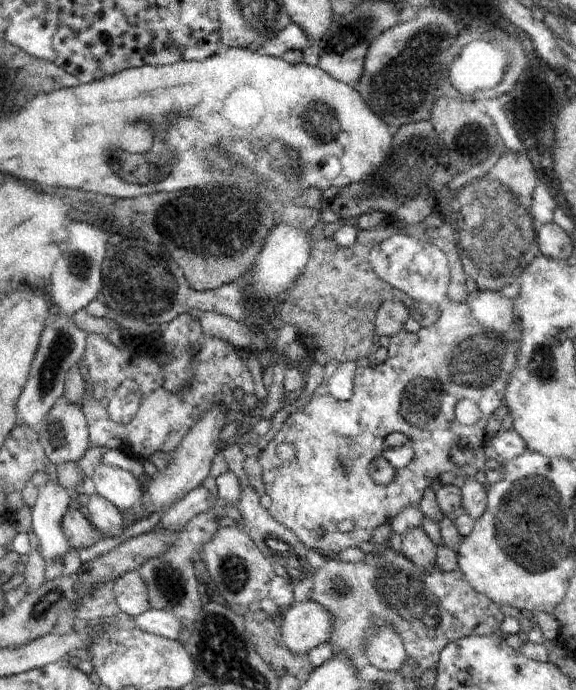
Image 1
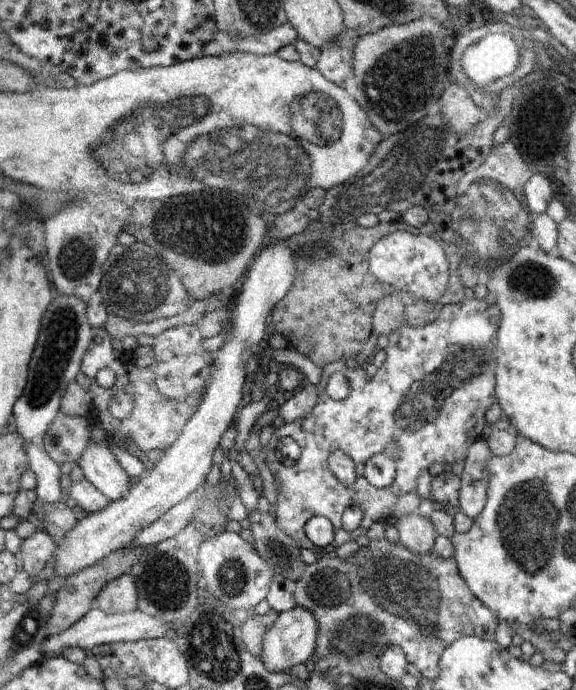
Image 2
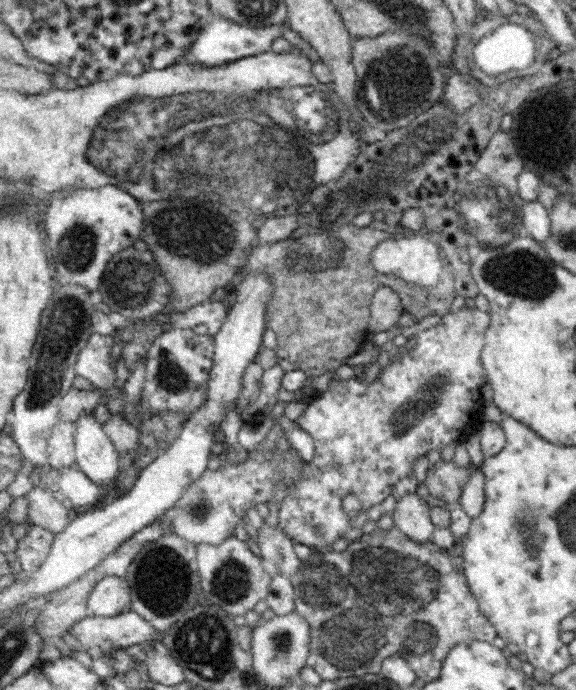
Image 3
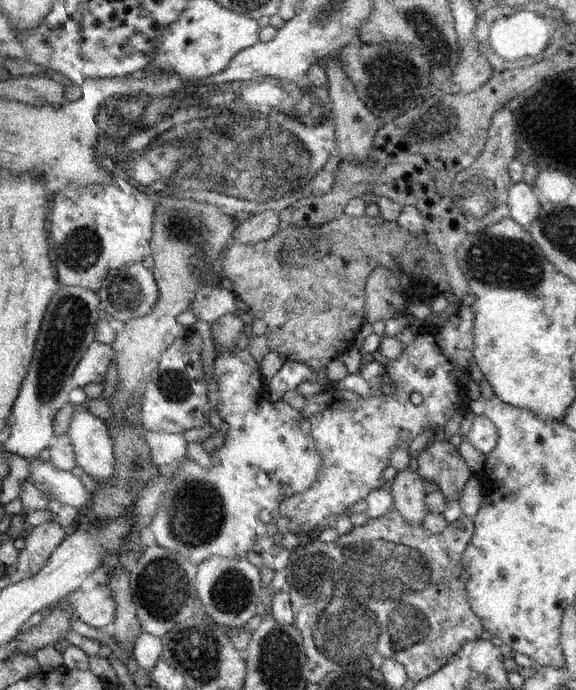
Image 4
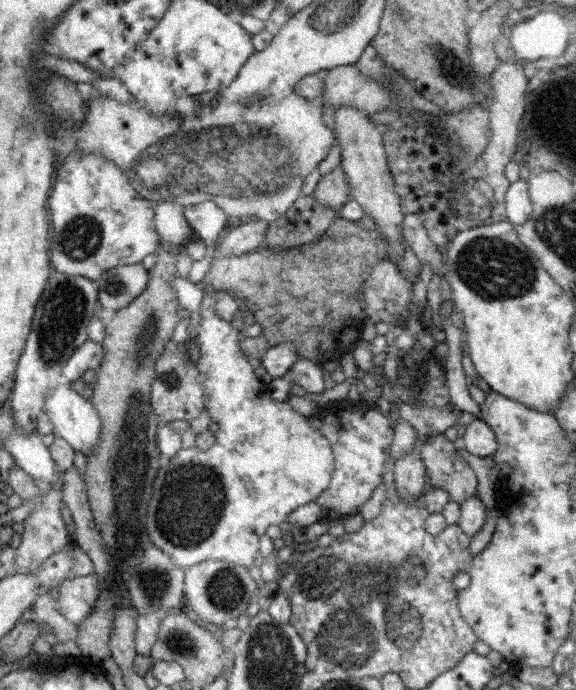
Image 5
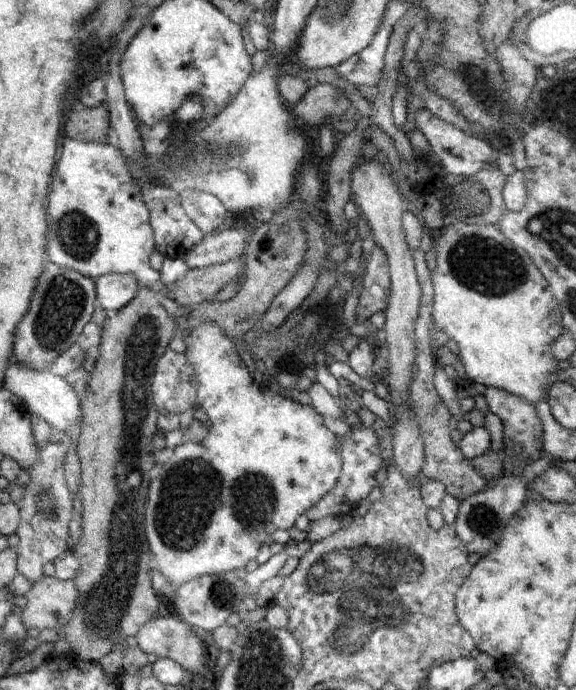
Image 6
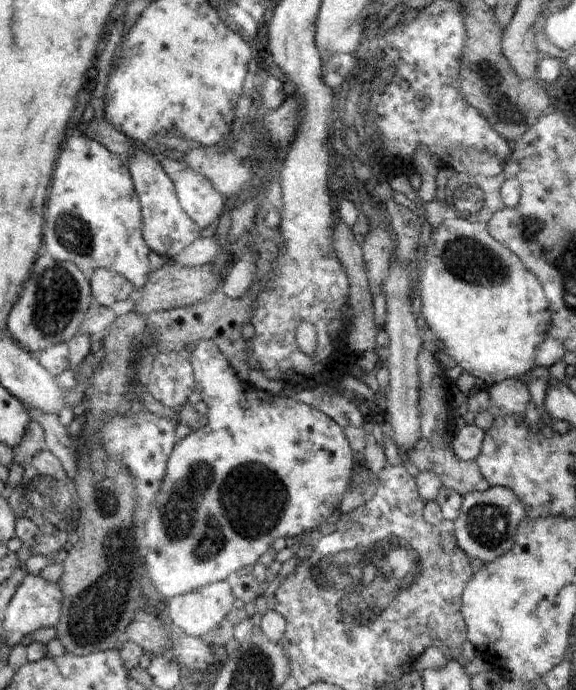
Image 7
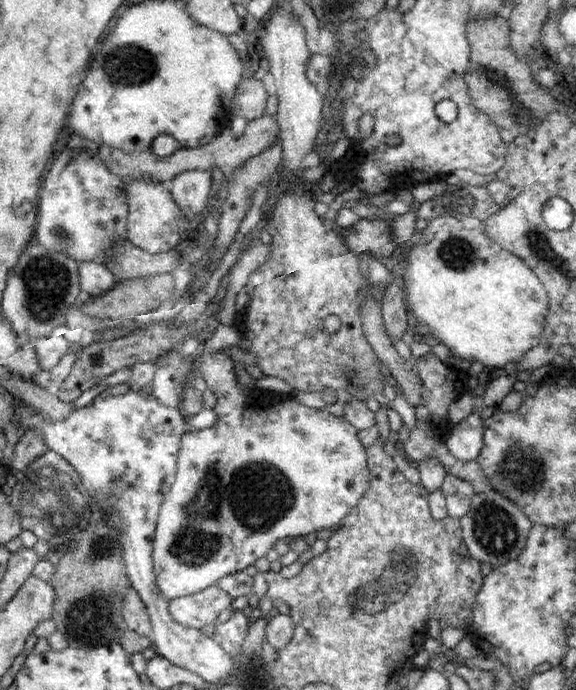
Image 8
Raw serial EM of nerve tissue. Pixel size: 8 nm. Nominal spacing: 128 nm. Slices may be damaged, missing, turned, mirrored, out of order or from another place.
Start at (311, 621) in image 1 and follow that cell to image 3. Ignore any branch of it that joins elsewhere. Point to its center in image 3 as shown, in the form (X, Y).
(280, 648)

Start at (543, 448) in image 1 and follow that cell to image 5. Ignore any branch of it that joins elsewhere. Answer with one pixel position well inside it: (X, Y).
(517, 321)

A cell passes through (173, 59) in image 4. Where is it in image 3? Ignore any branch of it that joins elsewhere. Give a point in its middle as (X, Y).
(221, 42)

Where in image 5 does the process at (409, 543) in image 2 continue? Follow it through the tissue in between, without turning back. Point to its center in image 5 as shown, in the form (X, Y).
(410, 475)

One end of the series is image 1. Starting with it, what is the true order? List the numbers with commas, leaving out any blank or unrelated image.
1, 2, 3, 4, 5, 6, 7, 8

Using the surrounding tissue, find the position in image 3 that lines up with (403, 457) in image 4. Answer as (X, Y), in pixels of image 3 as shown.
(405, 464)

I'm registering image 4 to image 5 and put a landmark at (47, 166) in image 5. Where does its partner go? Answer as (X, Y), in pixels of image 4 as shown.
(49, 173)

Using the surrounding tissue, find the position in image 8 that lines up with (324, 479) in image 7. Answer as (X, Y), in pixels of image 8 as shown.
(330, 476)

